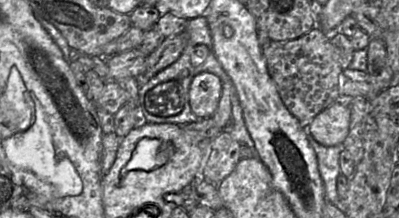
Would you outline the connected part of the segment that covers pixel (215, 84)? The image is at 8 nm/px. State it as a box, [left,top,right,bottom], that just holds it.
[189,72,222,118]

